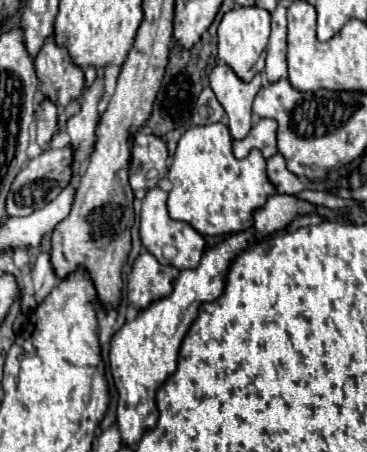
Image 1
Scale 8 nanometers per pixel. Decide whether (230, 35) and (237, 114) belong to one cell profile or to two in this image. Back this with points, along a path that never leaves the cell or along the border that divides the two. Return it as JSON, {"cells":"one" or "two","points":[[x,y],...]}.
{"cells":"two","points":[[218,60],[228,64],[242,82],[250,82],[256,74],[263,74]]}

